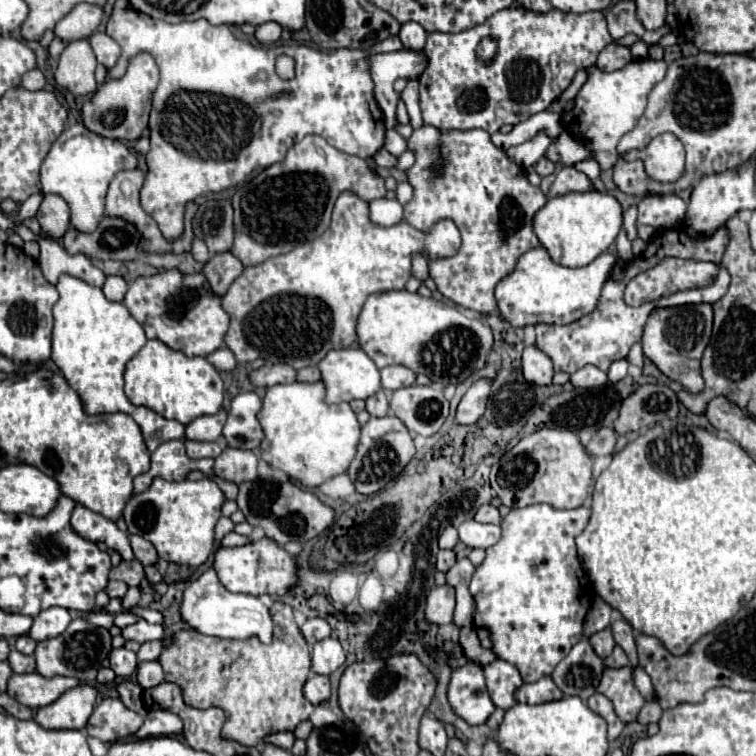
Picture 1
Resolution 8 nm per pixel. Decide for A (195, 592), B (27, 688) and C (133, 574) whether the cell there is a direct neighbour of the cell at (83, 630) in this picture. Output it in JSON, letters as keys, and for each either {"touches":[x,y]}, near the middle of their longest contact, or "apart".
{"A":"apart","B":{"touches":[58,675]},"C":"apart"}

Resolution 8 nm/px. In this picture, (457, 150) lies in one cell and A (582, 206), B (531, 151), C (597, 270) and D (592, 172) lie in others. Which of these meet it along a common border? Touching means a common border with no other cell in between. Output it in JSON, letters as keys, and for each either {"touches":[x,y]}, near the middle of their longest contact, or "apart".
{"A":{"touches":[533,224]},"B":{"touches":[514,161]},"C":{"touches":[510,274]},"D":"apart"}

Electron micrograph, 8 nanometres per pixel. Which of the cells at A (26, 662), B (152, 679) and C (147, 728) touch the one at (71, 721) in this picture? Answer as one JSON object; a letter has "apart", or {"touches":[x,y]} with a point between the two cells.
{"A":"apart","B":"apart","C":"apart"}

